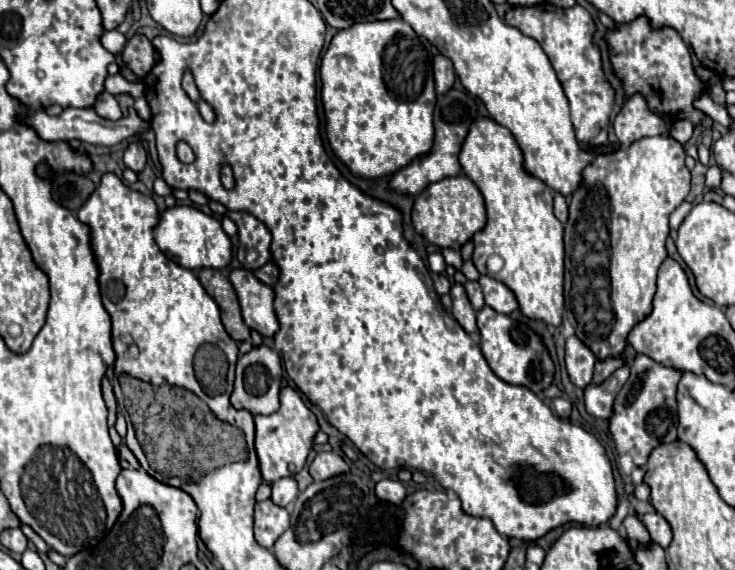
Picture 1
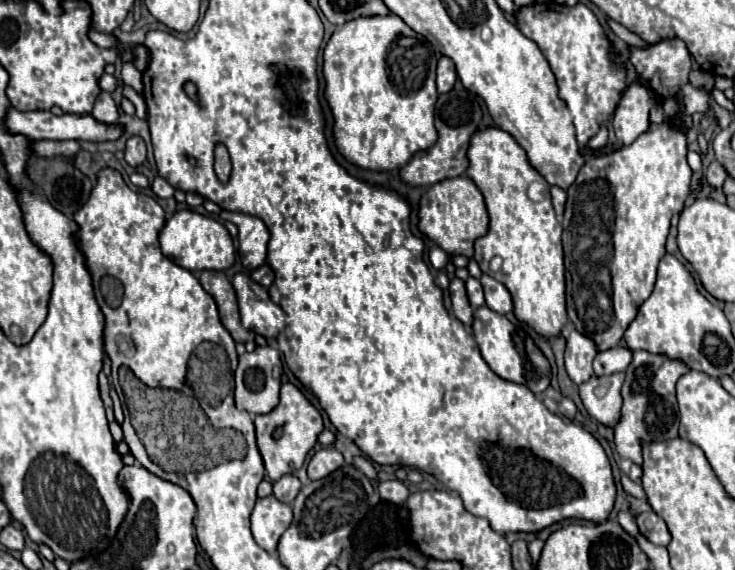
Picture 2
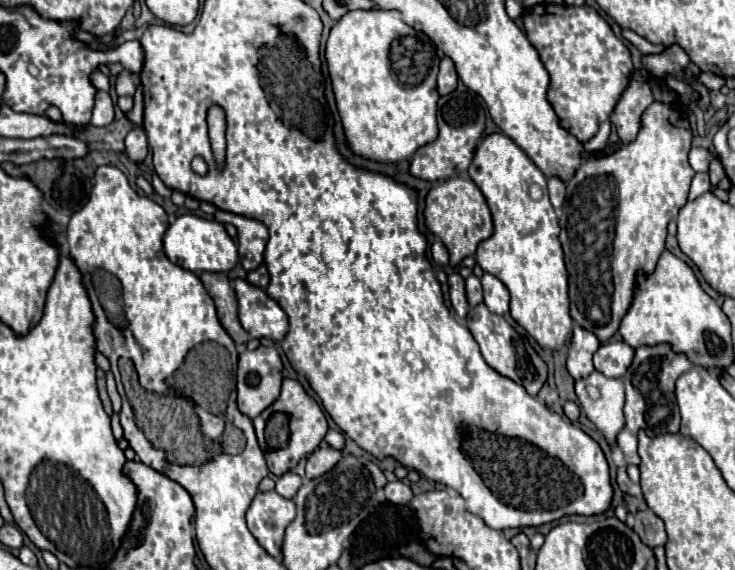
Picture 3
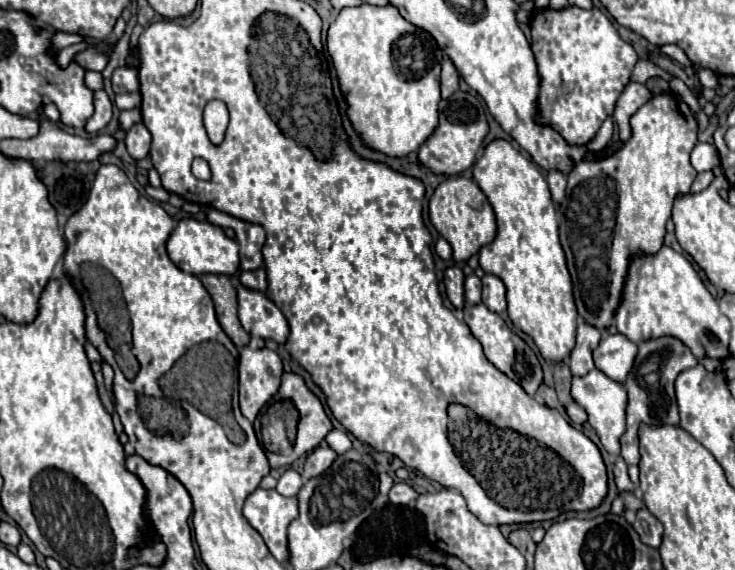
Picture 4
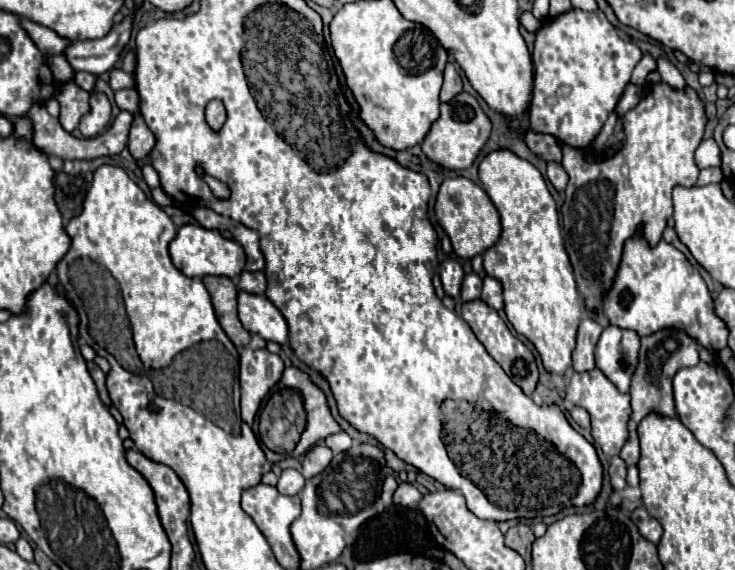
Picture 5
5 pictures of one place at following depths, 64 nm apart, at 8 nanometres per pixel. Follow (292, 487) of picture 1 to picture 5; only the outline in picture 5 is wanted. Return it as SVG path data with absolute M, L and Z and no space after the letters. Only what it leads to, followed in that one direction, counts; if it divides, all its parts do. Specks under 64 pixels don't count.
M288 468L288 470L282 472L282 476L280 476L280 480L278 480L278 490L280 490L282 494L292 496L292 494L298 494L298 492L304 488L304 484L306 484L304 476L302 476L298 470Z

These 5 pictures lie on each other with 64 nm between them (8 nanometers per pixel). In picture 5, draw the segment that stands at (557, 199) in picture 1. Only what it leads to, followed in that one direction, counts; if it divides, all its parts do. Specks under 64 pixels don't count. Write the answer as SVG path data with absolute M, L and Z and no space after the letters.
M548 162L546 176L548 176L548 180L554 184L554 188L556 188L558 192L562 192L562 190L566 188L566 184L568 184L568 174L566 174L566 170L562 168L562 164L558 164L558 162Z

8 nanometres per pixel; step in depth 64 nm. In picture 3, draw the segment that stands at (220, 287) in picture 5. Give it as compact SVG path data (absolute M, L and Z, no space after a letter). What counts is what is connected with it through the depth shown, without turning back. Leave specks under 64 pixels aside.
M202 272L200 280L216 302L216 312L218 312L218 318L220 318L220 324L224 326L224 330L228 330L230 338L236 344L246 344L250 340L250 336L238 322L238 302L236 302L236 294L234 294L230 278L226 274Z

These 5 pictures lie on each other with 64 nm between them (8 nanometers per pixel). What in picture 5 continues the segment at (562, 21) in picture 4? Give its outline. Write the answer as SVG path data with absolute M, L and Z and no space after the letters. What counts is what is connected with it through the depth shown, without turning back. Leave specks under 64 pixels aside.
M570 10L560 14L552 22L542 24L542 28L536 32L536 46L532 56L536 76L530 104L530 124L534 132L552 134L572 148L588 148L588 144L592 144L602 130L608 114L616 108L624 88L630 82L634 66L642 58L642 50L634 42L622 40L602 10Z

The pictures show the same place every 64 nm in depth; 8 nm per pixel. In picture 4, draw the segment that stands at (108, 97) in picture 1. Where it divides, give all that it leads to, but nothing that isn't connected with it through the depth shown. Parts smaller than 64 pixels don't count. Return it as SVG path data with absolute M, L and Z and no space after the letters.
M104 90L94 92L94 114L84 124L84 130L88 134L100 132L100 130L104 130L108 126L110 118L112 118L112 102L110 102L108 94Z

